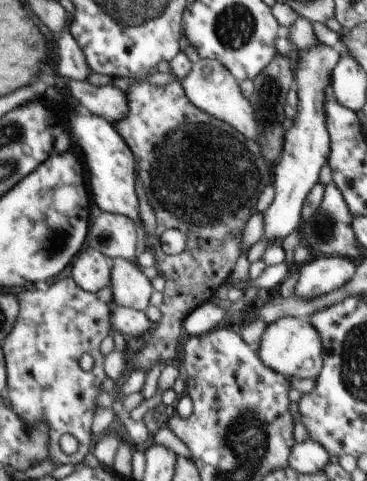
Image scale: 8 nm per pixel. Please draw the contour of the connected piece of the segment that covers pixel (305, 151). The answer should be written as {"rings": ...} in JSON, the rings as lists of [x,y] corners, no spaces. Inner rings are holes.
{"rings":[[[323,43],[306,51],[300,51],[294,84],[297,87],[299,100],[298,112],[293,120],[294,125],[285,131],[281,159],[272,166],[273,183],[275,190],[274,201],[262,213],[264,218],[264,235],[266,249],[261,261],[266,266],[277,265],[285,261],[285,251],[282,241],[303,224],[301,215],[304,201],[308,193],[319,183],[319,174],[327,163],[331,151],[329,134],[325,123],[323,105],[326,93],[330,90],[330,77],[334,67],[341,57],[340,49],[328,47]]]}

